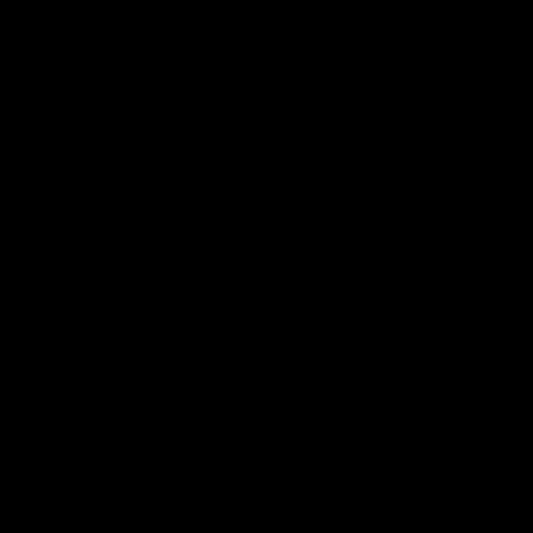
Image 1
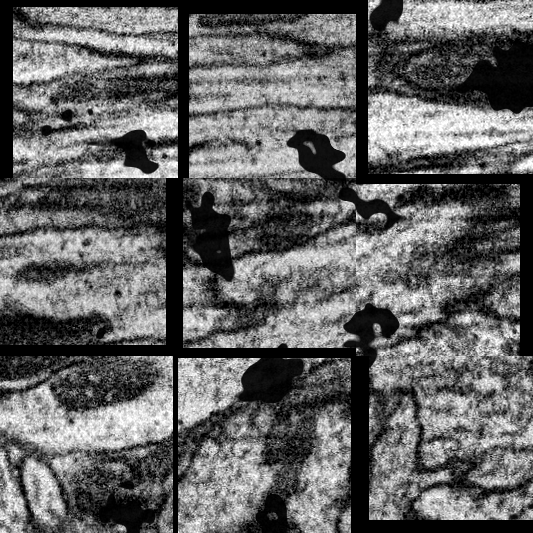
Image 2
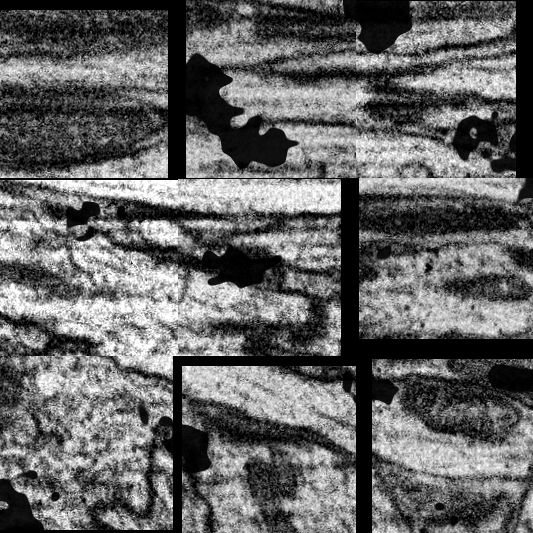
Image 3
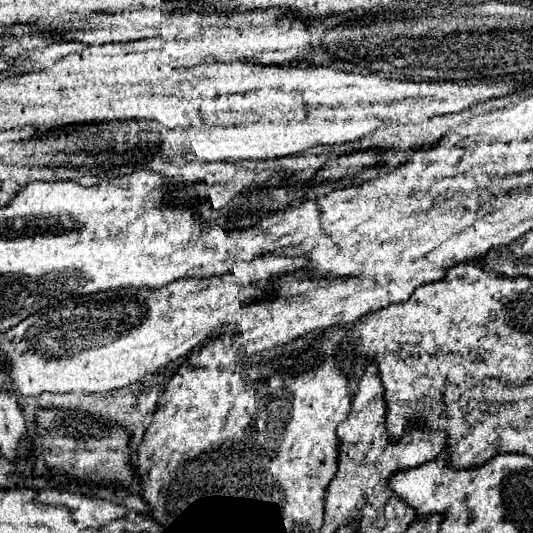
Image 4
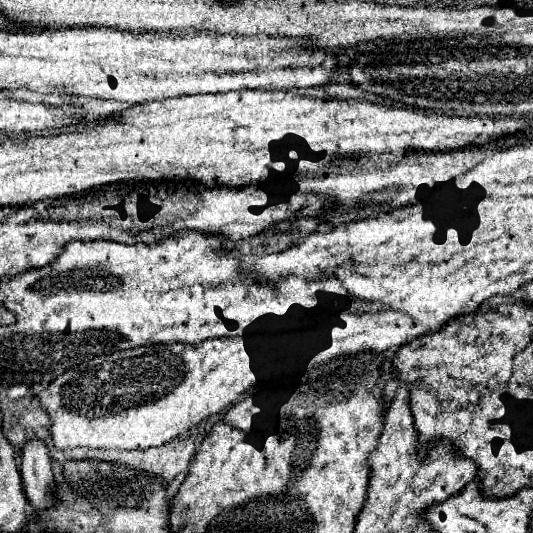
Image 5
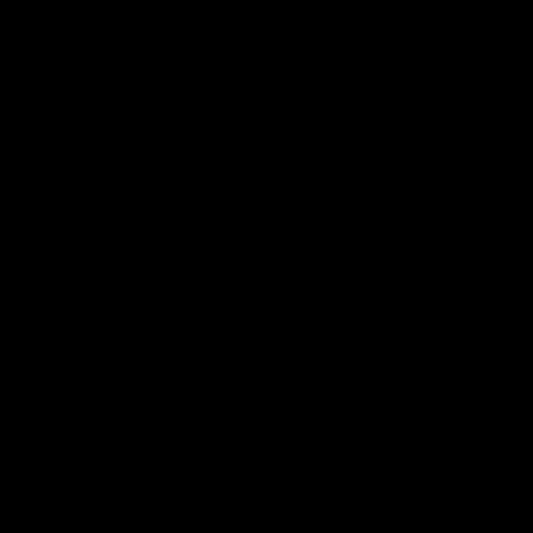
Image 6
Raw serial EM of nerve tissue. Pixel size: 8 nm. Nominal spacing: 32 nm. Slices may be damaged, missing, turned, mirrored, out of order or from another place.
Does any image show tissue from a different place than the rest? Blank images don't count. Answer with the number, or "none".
none

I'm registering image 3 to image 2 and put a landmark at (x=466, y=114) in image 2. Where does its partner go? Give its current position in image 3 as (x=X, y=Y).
(x=84, y=168)

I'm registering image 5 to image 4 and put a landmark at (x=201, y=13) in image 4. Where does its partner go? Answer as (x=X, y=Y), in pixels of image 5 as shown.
(x=236, y=40)

